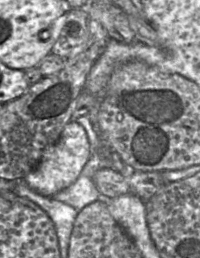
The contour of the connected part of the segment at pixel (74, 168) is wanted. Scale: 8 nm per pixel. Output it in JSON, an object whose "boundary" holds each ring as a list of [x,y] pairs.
{"boundary":[[[76,121],[69,122],[59,140],[43,153],[38,165],[23,180],[35,192],[52,197],[76,181],[92,153],[85,129]]]}

